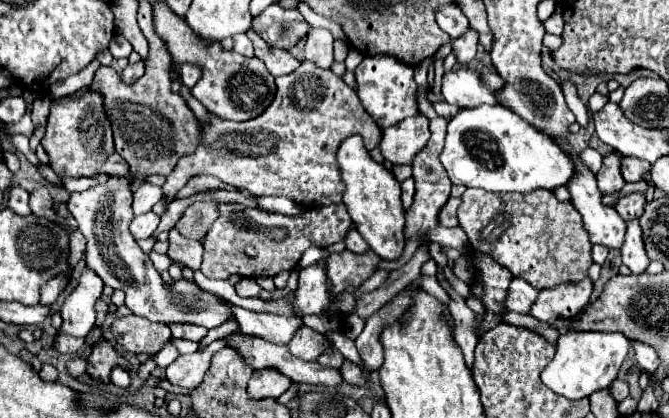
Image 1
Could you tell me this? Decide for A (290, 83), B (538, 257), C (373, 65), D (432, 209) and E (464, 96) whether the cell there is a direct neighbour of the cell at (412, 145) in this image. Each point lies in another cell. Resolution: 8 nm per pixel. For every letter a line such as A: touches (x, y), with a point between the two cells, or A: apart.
A: touches (381, 137)
B: apart
C: touches (401, 120)
D: touches (428, 139)
E: apart

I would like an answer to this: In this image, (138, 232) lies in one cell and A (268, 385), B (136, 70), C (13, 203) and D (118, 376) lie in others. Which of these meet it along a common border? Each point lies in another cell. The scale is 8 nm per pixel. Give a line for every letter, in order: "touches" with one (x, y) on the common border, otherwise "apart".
A: apart
B: apart
C: apart
D: apart

